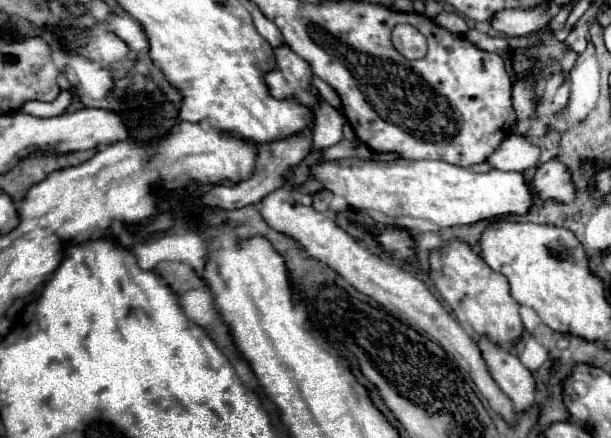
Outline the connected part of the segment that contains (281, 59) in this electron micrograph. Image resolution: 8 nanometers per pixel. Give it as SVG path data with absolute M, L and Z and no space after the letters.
M288 45L274 49L276 53L276 71L266 75L266 83L270 93L278 99L290 97L298 103L312 107L316 103L318 91L312 87L312 69L310 65L298 57Z

